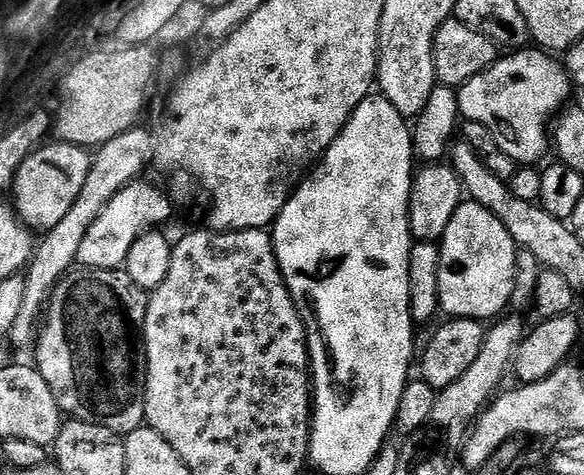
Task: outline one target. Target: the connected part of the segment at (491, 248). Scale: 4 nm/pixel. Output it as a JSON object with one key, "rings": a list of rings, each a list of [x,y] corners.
{"rings":[[[463,202],[455,210],[447,230],[439,241],[441,257],[439,258],[439,308],[449,318],[476,320],[478,322],[492,321],[506,311],[509,299],[514,299],[514,279],[516,271],[516,256],[518,246],[507,234],[503,222],[495,218],[483,206],[472,202]]]}

